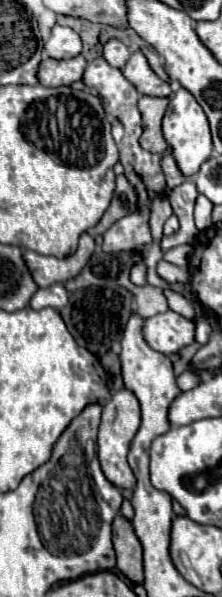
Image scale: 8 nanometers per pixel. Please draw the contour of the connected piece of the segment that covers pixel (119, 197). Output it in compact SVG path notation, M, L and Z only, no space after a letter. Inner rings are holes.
M123 174L117 176L117 188L115 188L115 194L113 194L111 206L107 208L107 212L103 214L103 218L99 220L99 224L93 226L87 232L91 236L103 234L113 222L117 222L119 218L123 218L123 216L127 216L127 214L131 214L135 210L135 200L137 200L137 194L135 194L133 186L127 182L127 178Z

